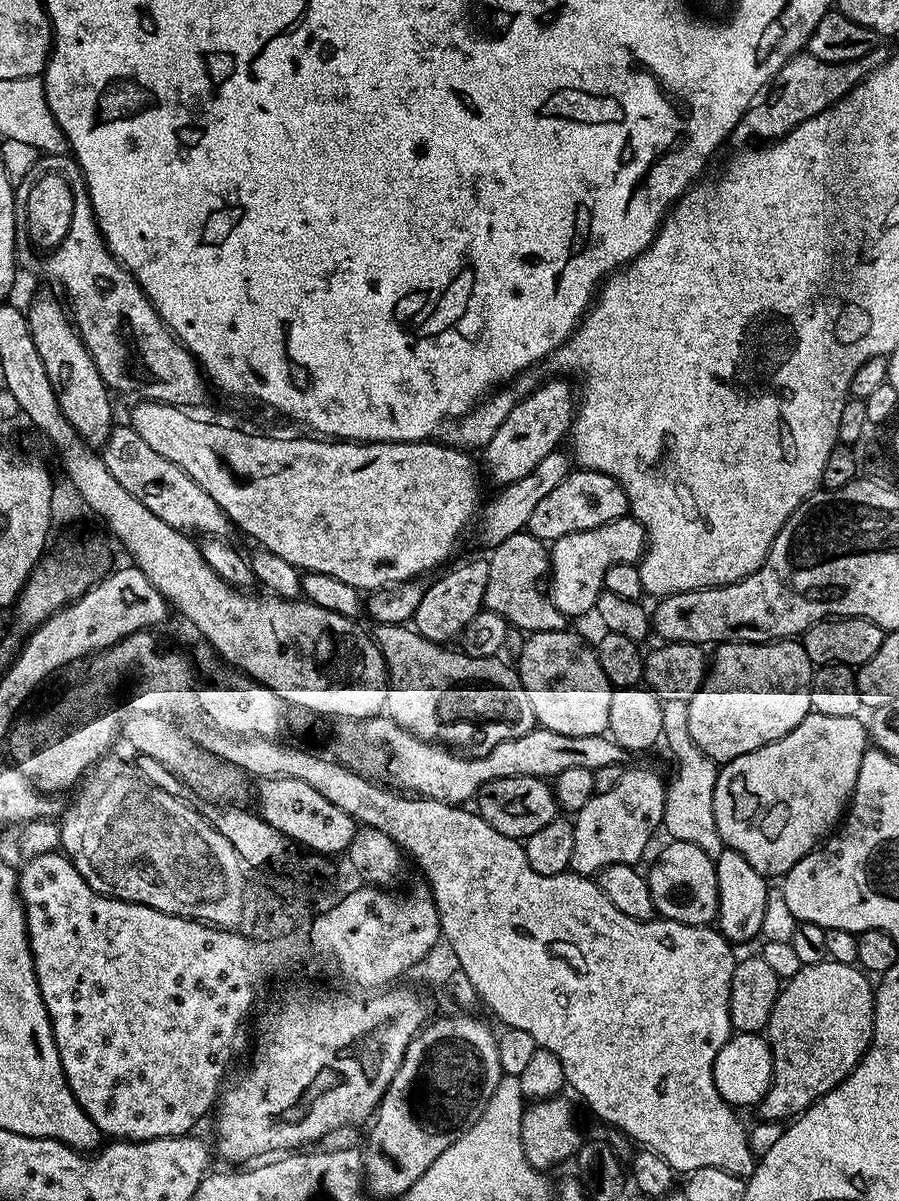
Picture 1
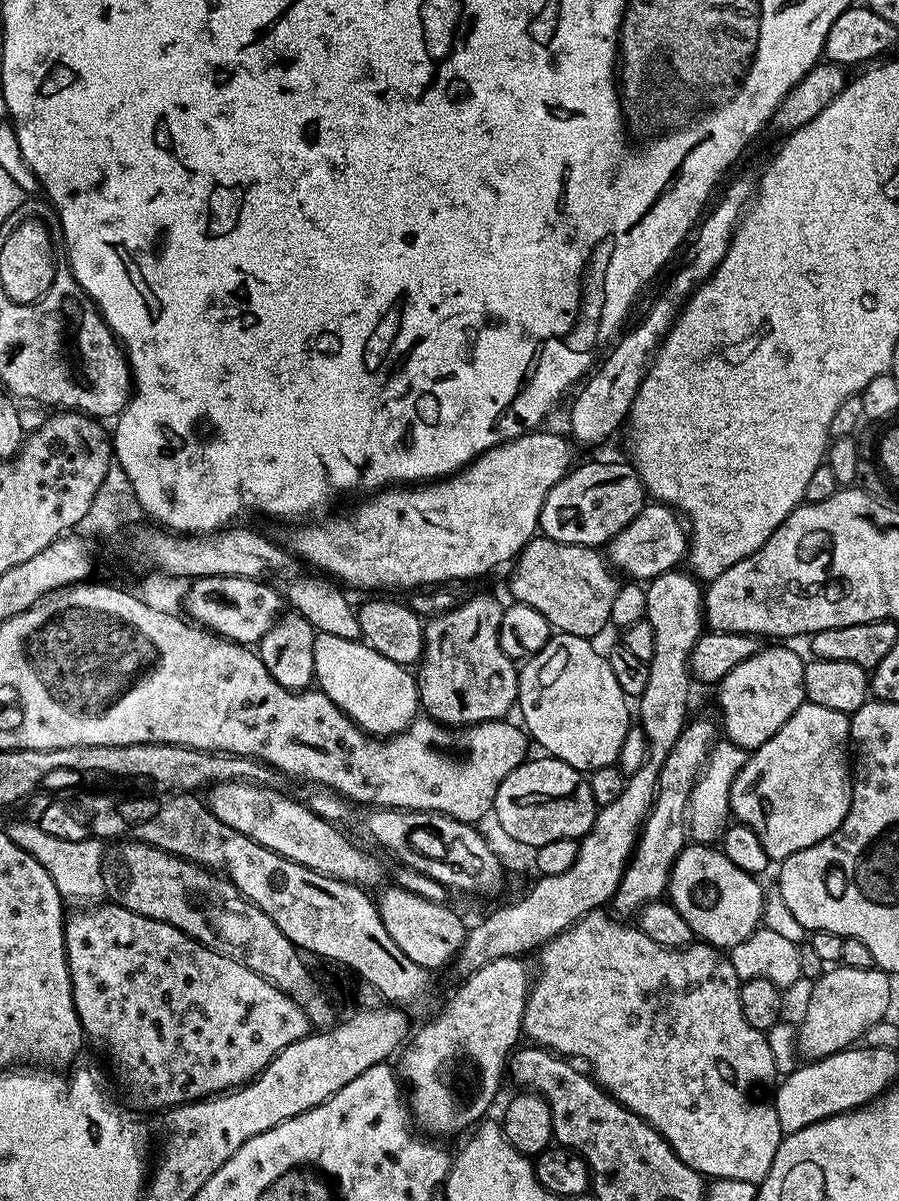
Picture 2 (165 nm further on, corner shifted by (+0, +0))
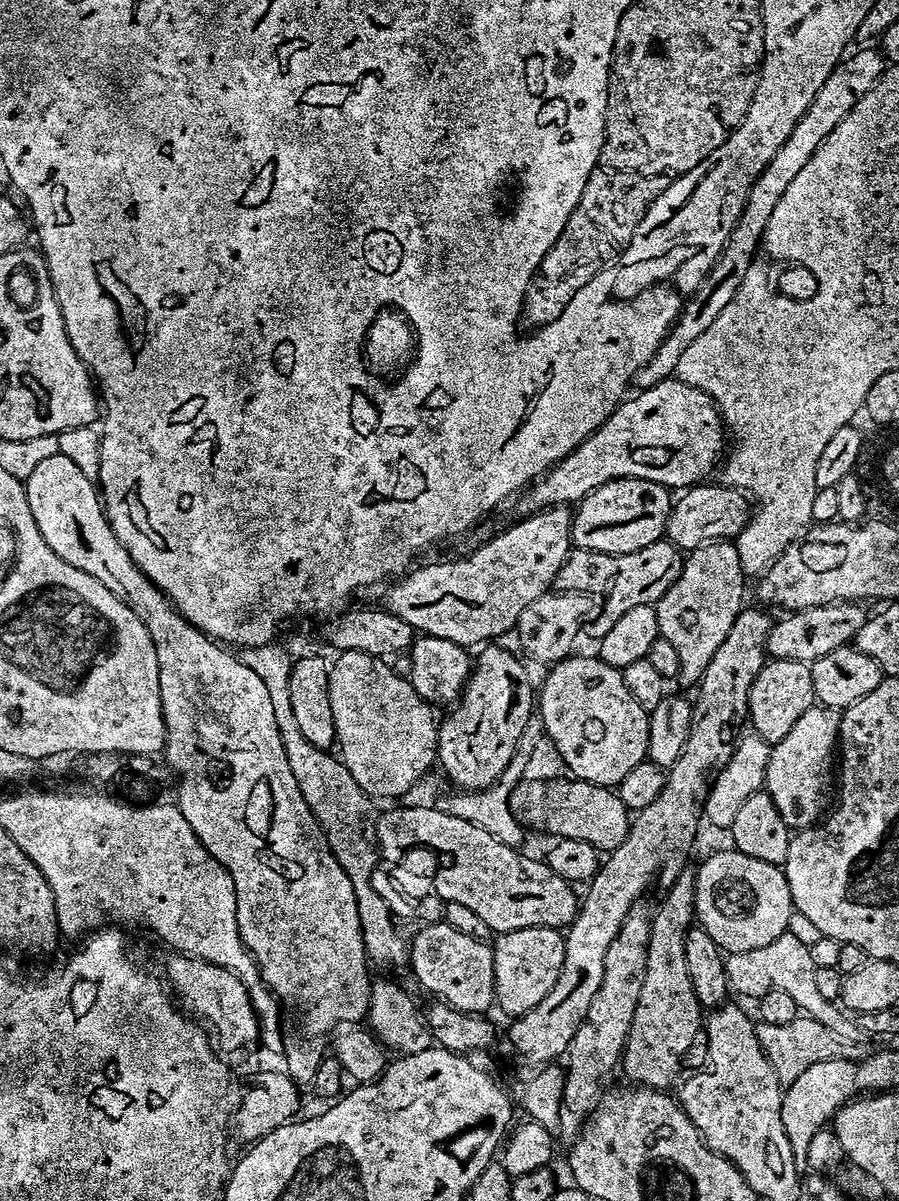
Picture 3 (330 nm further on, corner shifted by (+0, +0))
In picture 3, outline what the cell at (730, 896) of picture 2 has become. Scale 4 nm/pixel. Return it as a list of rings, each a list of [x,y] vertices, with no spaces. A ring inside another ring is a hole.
[[[735,850],[716,852],[705,858],[696,868],[696,914],[699,927],[714,938],[714,942],[725,953],[756,950],[767,946],[788,930],[790,914],[794,911],[790,886],[784,877],[781,865],[762,862]]]

